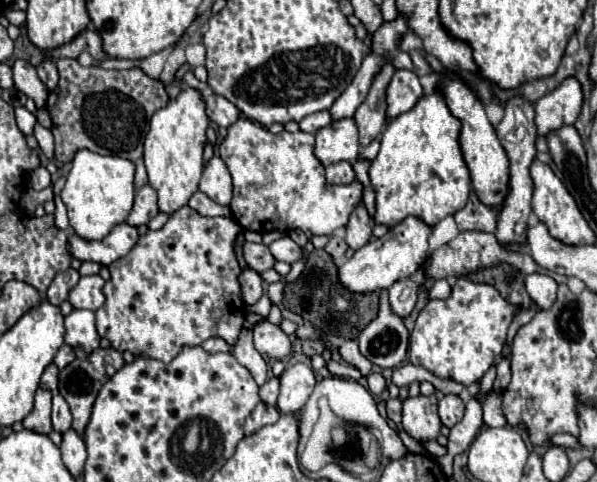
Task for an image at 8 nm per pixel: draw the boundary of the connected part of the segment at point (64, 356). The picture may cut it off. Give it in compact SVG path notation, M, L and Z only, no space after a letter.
M63 344L61 348L59 348L59 352L55 354L55 364L59 366L59 368L65 368L69 362L73 362L75 360L75 354L73 354L73 350L71 350L71 346L67 346L67 344Z

